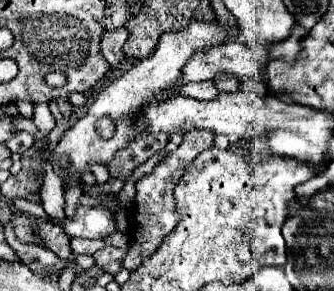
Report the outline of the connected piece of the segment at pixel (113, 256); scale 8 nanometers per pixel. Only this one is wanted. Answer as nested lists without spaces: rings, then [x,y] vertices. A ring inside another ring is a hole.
[[[105,246],[105,248],[101,248],[99,252],[95,252],[93,258],[95,258],[95,262],[97,262],[105,272],[117,274],[117,272],[121,270],[121,260],[123,260],[125,254],[127,254],[127,250],[123,250],[123,248]]]

